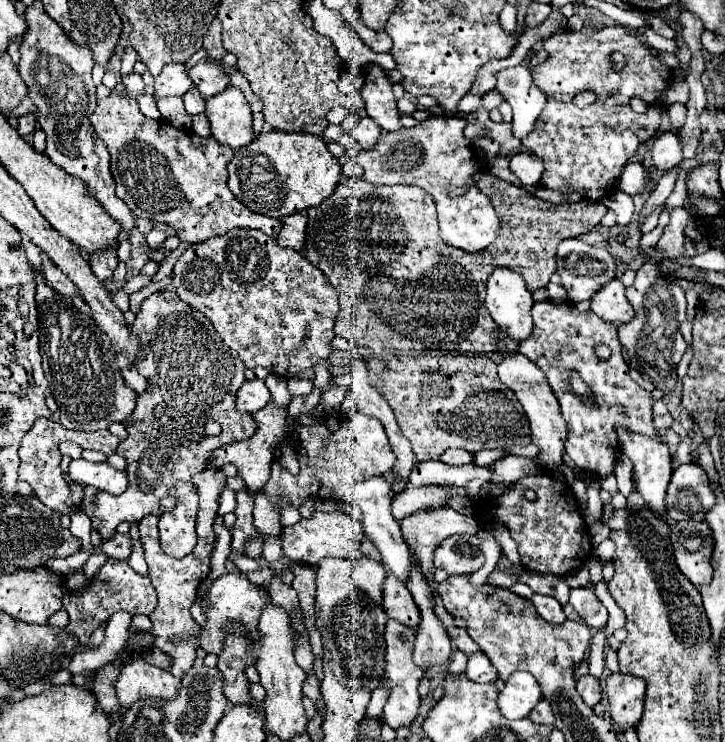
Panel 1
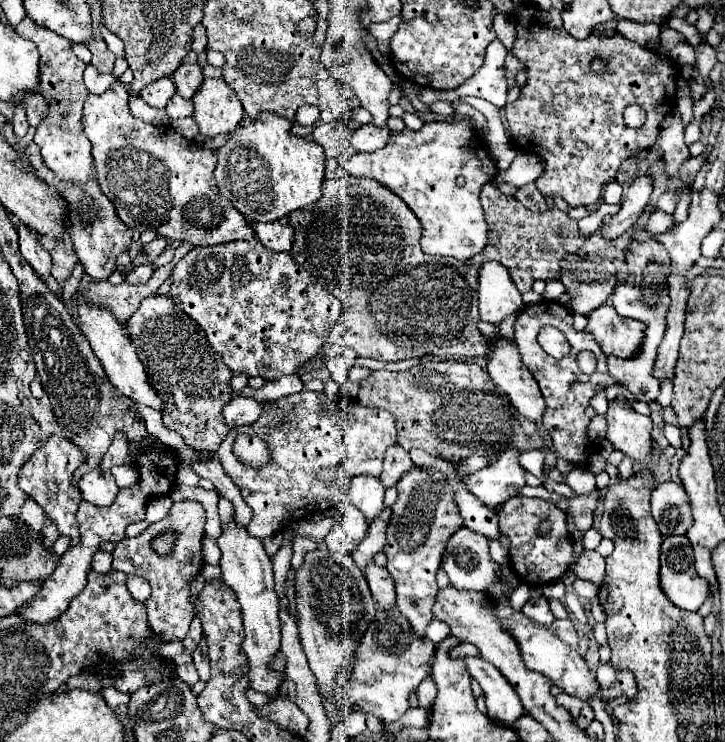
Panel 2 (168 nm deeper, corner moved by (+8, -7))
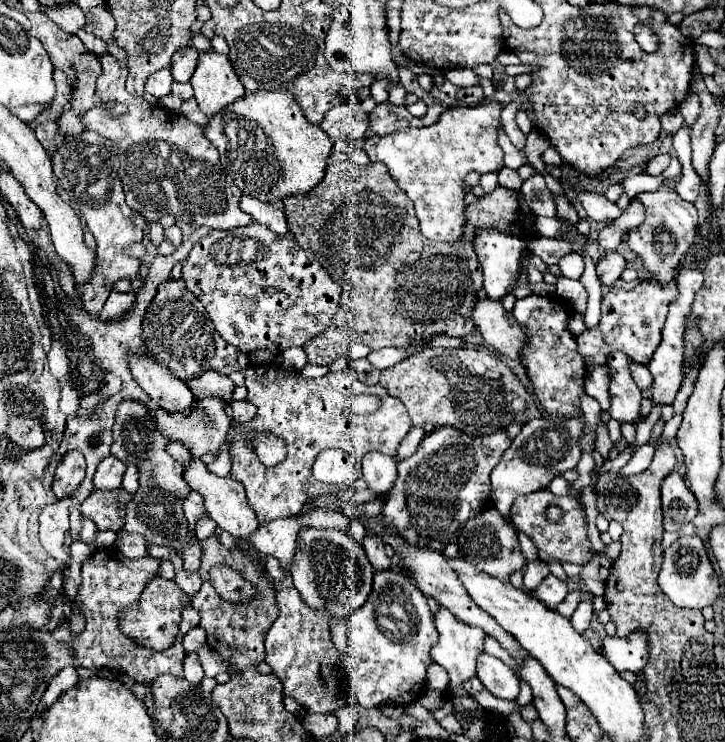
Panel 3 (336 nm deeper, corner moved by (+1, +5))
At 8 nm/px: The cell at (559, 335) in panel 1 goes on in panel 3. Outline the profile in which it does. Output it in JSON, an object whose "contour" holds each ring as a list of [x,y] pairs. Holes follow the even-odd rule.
{"contour":[[[529,294],[523,300],[515,302],[513,308],[513,316],[519,322],[519,326],[523,328],[525,336],[527,336],[527,344],[523,346],[523,368],[533,384],[533,394],[537,396],[537,400],[541,402],[541,406],[549,412],[549,414],[567,414],[567,418],[577,416],[579,414],[579,396],[583,394],[583,380],[585,380],[585,362],[583,356],[577,350],[577,342],[575,336],[567,330],[567,322],[569,322],[569,312],[563,310],[561,306],[557,306],[557,300],[551,300],[549,296],[539,296],[539,294]]]}

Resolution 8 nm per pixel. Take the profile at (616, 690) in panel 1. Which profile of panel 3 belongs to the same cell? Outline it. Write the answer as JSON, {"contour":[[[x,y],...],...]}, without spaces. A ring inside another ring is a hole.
{"contour":[[[633,632],[631,636],[605,636],[603,648],[605,658],[613,664],[615,670],[629,670],[639,672],[647,664],[647,632]]]}

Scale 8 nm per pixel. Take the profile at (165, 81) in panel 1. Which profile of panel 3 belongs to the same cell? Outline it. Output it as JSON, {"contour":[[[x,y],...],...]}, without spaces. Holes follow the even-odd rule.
{"contour":[[[159,70],[155,74],[151,74],[145,82],[145,92],[153,94],[155,98],[161,98],[161,96],[167,96],[171,94],[171,84],[173,84],[173,76],[171,76],[171,70]]]}

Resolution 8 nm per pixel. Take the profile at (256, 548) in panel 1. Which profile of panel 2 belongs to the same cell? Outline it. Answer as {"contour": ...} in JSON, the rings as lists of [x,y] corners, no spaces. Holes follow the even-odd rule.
{"contour":[[[230,522],[226,528],[222,528],[222,536],[218,538],[218,546],[222,550],[220,568],[222,568],[222,582],[228,584],[240,606],[242,606],[242,618],[244,618],[244,630],[246,638],[242,642],[242,650],[248,656],[250,670],[250,688],[256,692],[266,694],[268,698],[276,698],[274,692],[278,692],[280,684],[284,682],[284,672],[272,670],[270,664],[280,654],[280,618],[278,618],[278,596],[274,592],[274,574],[272,574],[272,562],[264,550],[264,544],[260,538],[254,538],[246,532],[246,528],[236,526],[236,522]]]}

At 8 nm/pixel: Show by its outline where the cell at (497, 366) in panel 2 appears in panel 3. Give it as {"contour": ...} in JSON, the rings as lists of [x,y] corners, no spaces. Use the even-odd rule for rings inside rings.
{"contour":[[[477,298],[471,316],[487,344],[497,348],[511,360],[521,362],[521,348],[525,344],[525,334],[521,326],[515,322],[513,314],[503,308],[501,300]]]}

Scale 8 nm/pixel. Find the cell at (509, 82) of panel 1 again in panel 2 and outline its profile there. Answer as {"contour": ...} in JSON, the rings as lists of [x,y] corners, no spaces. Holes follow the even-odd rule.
{"contour":[[[496,38],[486,48],[484,66],[472,78],[468,78],[464,84],[453,90],[439,91],[421,87],[418,93],[419,100],[429,106],[436,100],[453,102],[464,96],[478,96],[496,104],[498,108],[506,108],[508,104],[508,80],[504,70],[506,54],[508,52],[504,44]]]}

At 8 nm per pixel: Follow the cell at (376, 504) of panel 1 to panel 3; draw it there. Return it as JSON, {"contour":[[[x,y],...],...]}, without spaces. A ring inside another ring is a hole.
{"contour":[[[367,452],[367,456],[363,456],[363,480],[379,494],[391,490],[397,480],[395,458],[383,456],[381,452]]]}

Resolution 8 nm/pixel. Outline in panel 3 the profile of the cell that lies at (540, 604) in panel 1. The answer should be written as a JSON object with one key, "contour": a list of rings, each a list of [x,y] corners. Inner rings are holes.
{"contour":[[[549,574],[535,590],[533,590],[533,594],[535,594],[535,598],[537,600],[541,600],[547,608],[555,608],[565,596],[567,596],[567,582],[563,582],[563,580],[559,580],[557,576],[553,576],[553,574]]]}

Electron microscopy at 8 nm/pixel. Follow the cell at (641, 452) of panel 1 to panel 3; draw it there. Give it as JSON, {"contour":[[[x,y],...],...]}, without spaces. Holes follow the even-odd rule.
{"contour":[[[613,352],[607,356],[609,366],[609,394],[611,394],[611,418],[619,422],[631,422],[635,424],[641,410],[641,390],[635,384],[631,370],[629,370],[629,358],[625,354]]]}

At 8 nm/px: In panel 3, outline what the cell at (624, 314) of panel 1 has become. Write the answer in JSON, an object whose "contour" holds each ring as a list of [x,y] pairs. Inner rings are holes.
{"contour":[[[643,280],[633,290],[611,288],[603,296],[599,326],[595,326],[593,330],[585,330],[577,338],[579,354],[587,360],[587,366],[603,364],[605,358],[615,350],[621,350],[633,362],[647,366],[647,360],[651,360],[651,356],[655,354],[655,348],[659,346],[661,330],[663,330],[663,324],[665,324],[665,318],[669,312],[667,308],[669,308],[671,300],[675,300],[675,296],[677,296],[675,280],[671,280],[669,284]]]}

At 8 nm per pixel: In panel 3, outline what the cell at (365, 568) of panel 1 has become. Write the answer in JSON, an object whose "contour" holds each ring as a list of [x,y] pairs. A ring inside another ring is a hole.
{"contour":[[[411,428],[411,432],[407,434],[407,438],[405,438],[405,440],[401,442],[401,446],[399,446],[397,458],[407,458],[407,456],[415,454],[415,450],[417,450],[419,442],[423,440],[423,436],[425,436],[425,430],[423,430],[423,428]]]}

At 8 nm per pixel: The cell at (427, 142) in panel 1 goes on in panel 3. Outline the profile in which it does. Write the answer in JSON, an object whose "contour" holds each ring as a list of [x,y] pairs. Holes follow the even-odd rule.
{"contour":[[[479,104],[479,106],[455,106],[447,108],[441,118],[425,128],[399,128],[385,136],[369,136],[363,144],[363,150],[369,154],[371,162],[383,162],[393,176],[393,180],[407,192],[407,196],[415,202],[415,214],[421,222],[423,236],[437,242],[457,242],[463,236],[463,212],[465,212],[465,192],[463,178],[471,170],[479,172],[497,172],[503,168],[503,150],[497,144],[497,132],[503,128],[503,122],[489,120],[491,114],[497,114],[495,104]]]}

